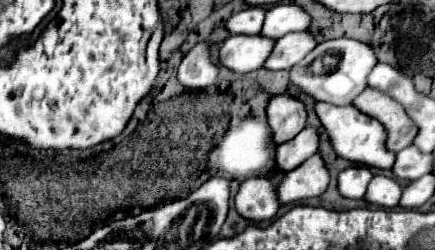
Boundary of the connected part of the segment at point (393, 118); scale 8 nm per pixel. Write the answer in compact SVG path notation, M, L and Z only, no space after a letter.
M367 88L355 98L355 102L351 102L351 106L383 124L387 130L387 150L397 152L413 142L417 134L413 122L409 120L405 108L387 94Z

